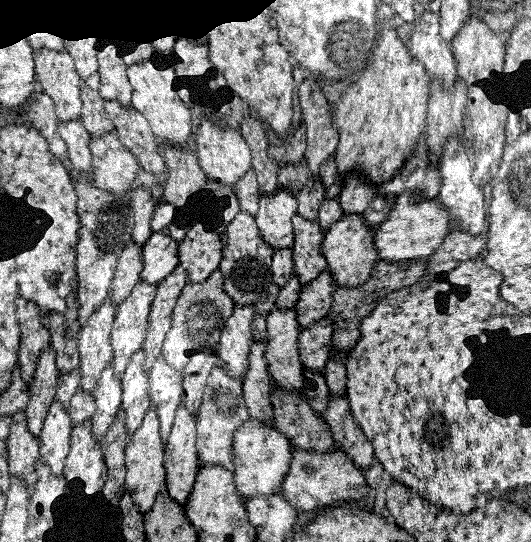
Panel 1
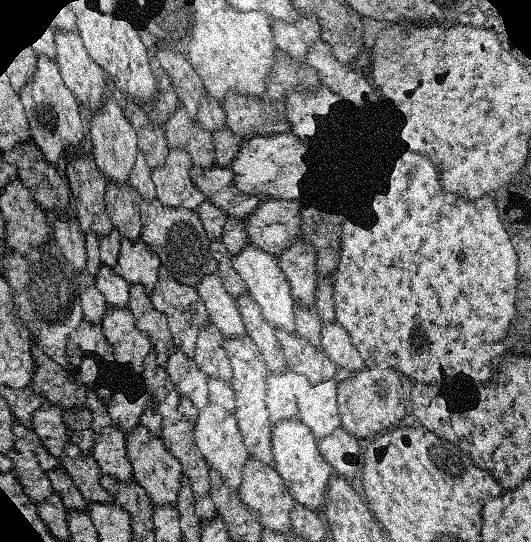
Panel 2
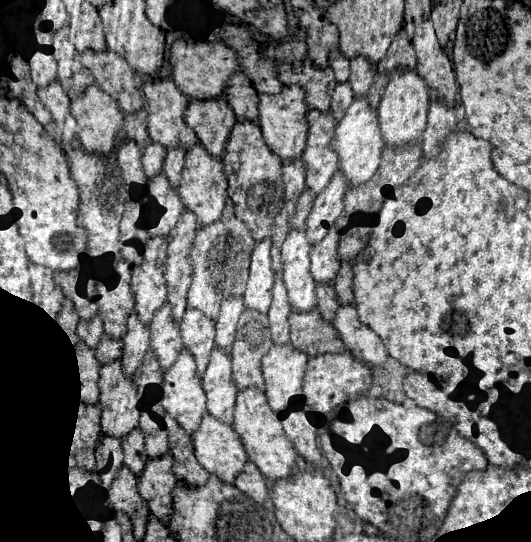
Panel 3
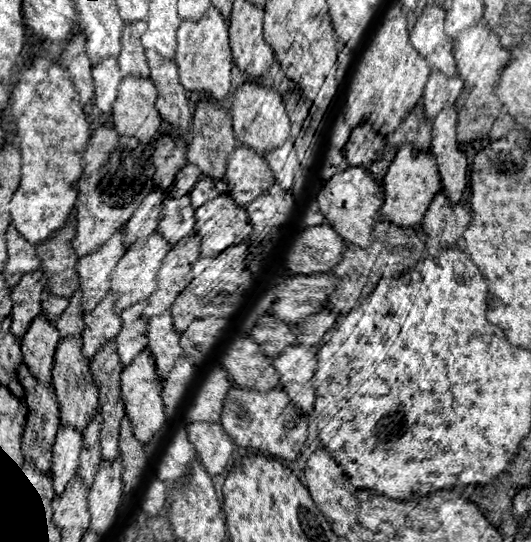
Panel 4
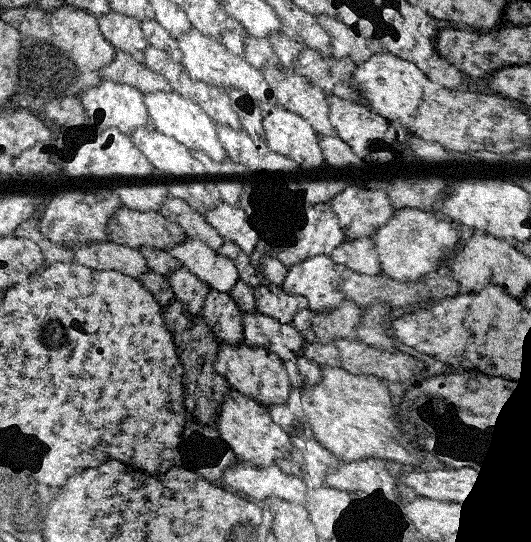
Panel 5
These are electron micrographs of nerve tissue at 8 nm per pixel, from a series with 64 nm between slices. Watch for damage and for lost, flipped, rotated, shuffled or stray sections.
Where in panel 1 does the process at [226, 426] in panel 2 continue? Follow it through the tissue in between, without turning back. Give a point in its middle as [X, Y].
[145, 476]

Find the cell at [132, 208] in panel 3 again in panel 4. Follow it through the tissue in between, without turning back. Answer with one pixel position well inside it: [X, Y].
[143, 224]

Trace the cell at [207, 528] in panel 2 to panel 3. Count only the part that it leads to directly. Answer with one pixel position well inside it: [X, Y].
[158, 482]

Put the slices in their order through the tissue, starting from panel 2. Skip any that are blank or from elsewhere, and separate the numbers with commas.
2, 4, 5, 1, 3

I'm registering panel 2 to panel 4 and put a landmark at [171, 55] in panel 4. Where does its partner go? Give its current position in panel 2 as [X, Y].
[28, 141]

